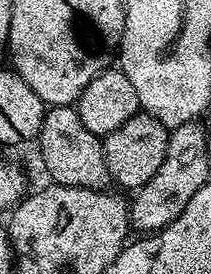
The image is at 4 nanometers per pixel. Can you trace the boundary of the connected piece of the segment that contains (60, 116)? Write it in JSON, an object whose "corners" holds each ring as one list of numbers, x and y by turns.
{"corners":[[76,106,49,107,35,143,41,146,41,163,53,183,95,191,104,191,110,186,102,136,91,133,91,129,83,125]]}

